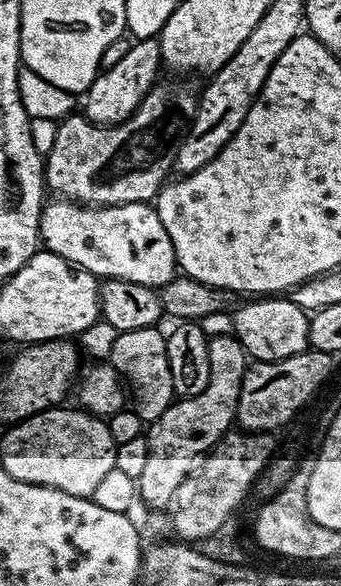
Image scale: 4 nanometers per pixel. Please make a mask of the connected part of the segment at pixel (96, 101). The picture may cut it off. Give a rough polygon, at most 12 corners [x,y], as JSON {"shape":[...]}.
{"shape":[[136,39],[81,100],[94,124],[120,124],[155,87],[158,39]]}

